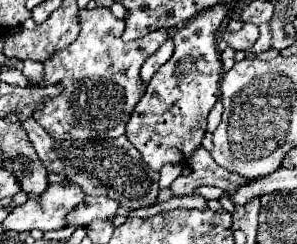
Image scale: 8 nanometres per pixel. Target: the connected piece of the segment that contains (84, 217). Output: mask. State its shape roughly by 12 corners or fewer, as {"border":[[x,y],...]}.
{"border":[[86,197],[70,213],[70,225],[88,225],[94,219],[116,215],[120,205],[108,197]]}

